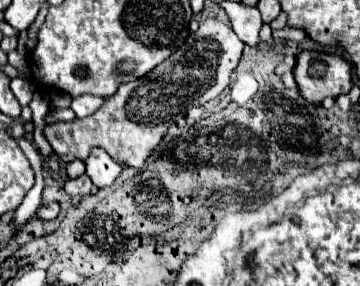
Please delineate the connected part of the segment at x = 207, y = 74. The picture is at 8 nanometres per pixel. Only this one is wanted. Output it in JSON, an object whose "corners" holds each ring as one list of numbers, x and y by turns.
{"corners":[[208,18,200,24,196,38,188,38,184,46,170,54,166,62,150,70,150,74,130,84,122,84,116,94,106,98,102,108,98,108,92,116,48,124,44,126,44,136,64,166,74,160,84,162,90,150,98,146,106,150,114,162,130,168,142,168,168,128,176,124,178,114,214,100,228,88,242,50,244,44,230,26,218,22,216,18]]}

